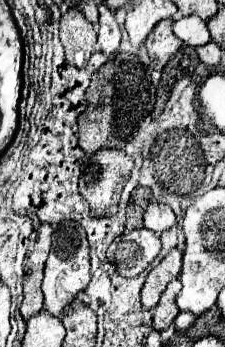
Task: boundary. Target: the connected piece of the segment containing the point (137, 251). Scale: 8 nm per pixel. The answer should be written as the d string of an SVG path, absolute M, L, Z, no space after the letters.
M141 227L125 231L123 235L115 237L107 249L107 259L109 263L115 265L119 275L135 277L153 263L159 251L161 251L159 237L153 231Z

